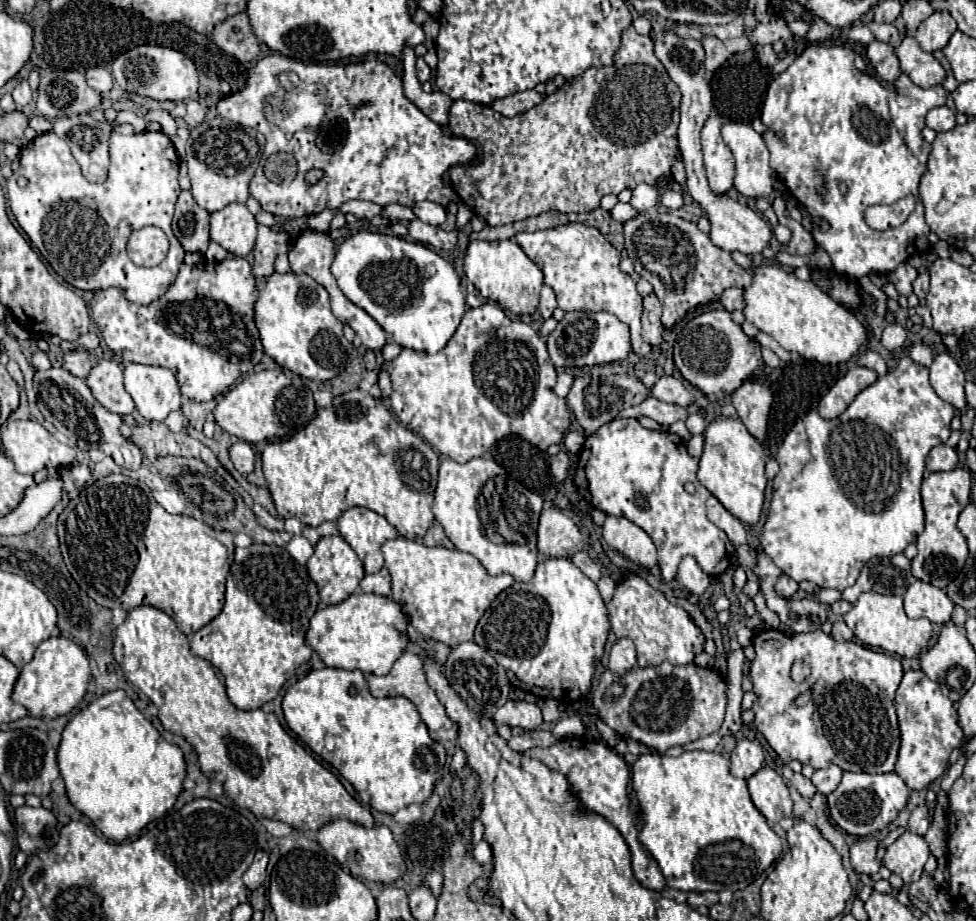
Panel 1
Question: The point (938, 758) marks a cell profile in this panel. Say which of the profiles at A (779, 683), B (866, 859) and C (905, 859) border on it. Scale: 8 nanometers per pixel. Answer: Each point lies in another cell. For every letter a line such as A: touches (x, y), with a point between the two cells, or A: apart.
A: touches (896, 715)
B: apart
C: apart

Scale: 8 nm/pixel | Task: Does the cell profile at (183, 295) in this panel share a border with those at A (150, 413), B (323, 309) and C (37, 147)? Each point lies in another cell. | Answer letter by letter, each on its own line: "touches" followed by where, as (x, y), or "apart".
A: touches (140, 363)
B: touches (256, 326)
C: touches (138, 302)

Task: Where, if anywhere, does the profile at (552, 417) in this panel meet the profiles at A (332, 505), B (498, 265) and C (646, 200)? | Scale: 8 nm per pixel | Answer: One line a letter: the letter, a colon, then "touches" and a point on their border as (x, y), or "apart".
A: touches (413, 430)
B: touches (499, 305)
C: apart

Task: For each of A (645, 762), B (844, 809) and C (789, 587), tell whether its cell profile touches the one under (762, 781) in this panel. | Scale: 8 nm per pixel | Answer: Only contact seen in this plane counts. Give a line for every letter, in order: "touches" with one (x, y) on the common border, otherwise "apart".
A: touches (755, 805)
B: apart
C: apart

